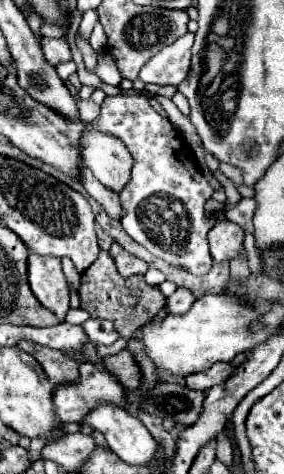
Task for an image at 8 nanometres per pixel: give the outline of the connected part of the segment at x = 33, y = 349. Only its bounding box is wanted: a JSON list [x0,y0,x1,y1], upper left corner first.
[18,340,80,384]

